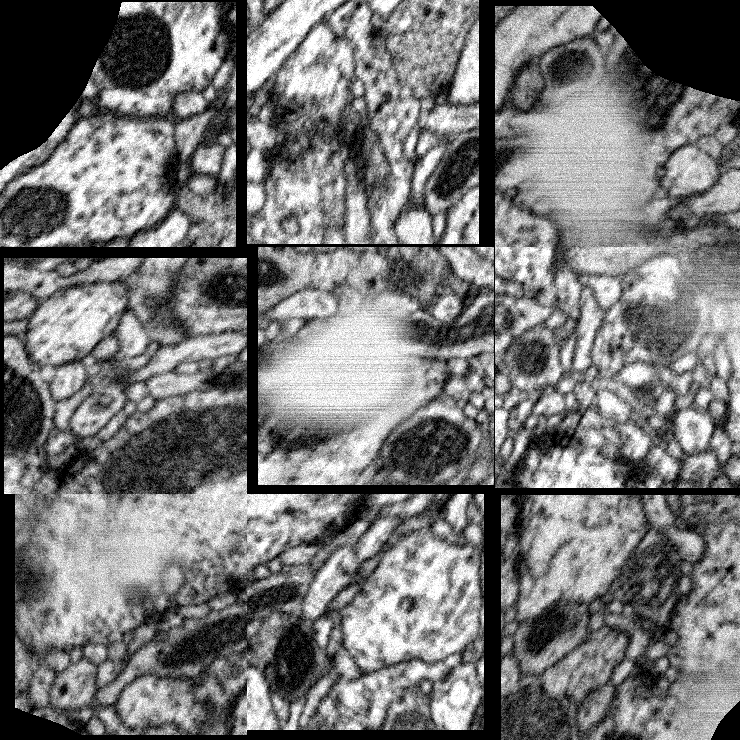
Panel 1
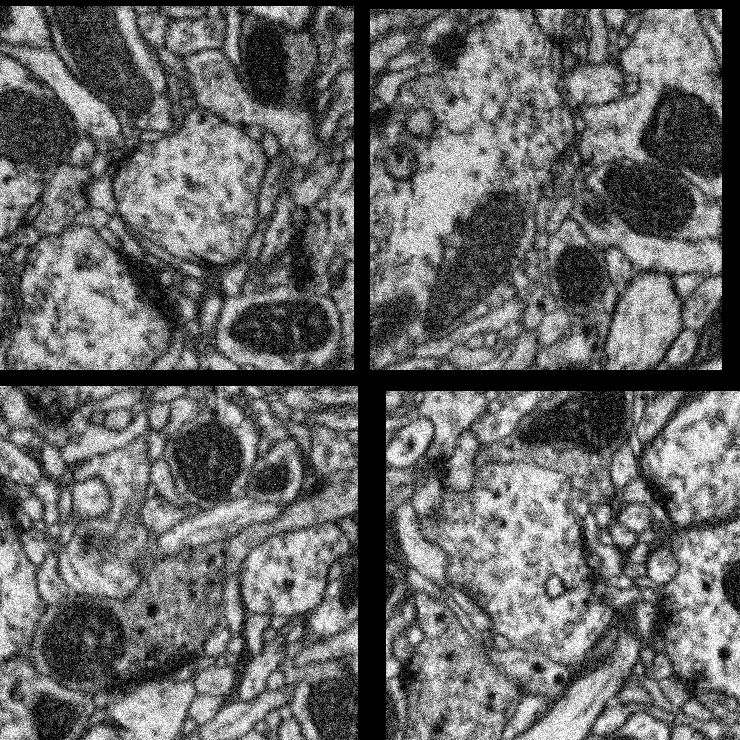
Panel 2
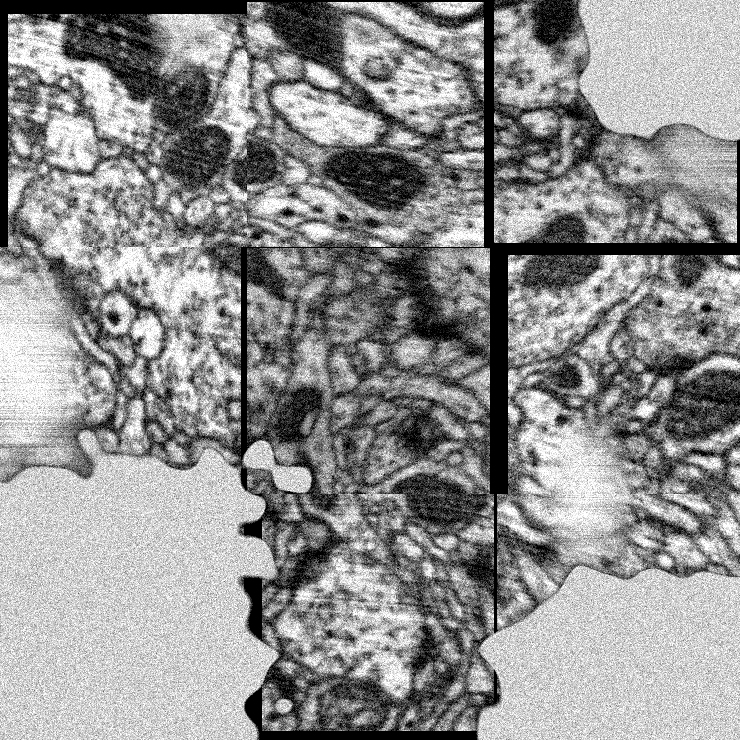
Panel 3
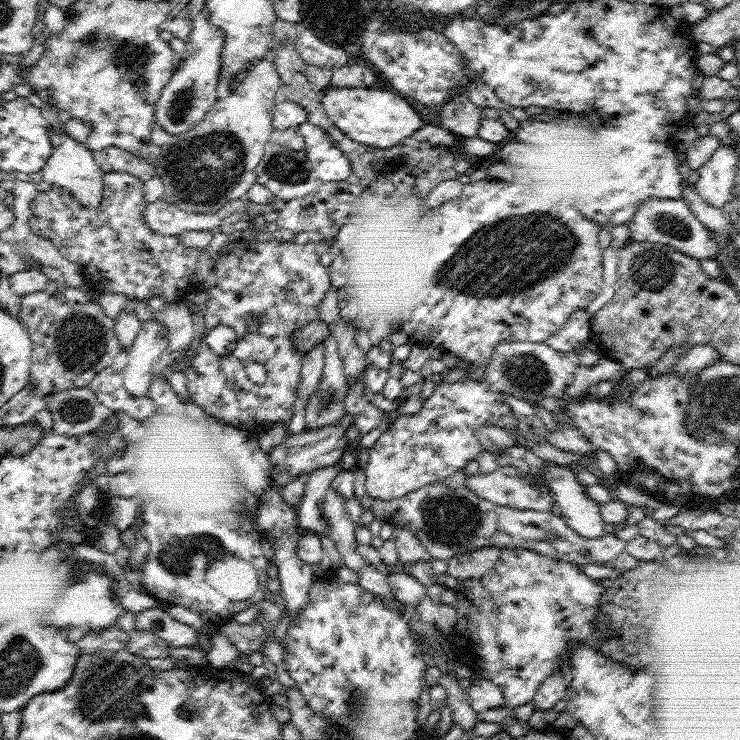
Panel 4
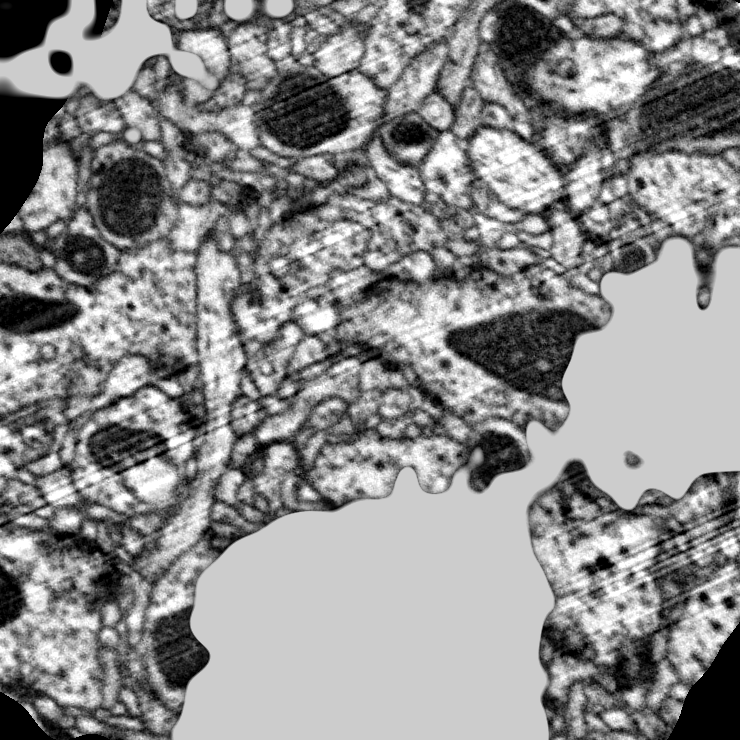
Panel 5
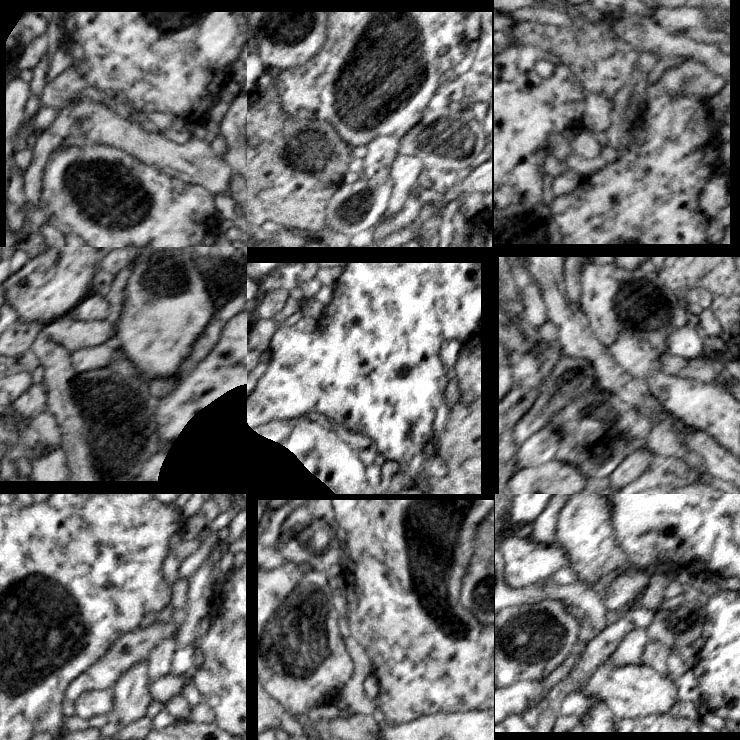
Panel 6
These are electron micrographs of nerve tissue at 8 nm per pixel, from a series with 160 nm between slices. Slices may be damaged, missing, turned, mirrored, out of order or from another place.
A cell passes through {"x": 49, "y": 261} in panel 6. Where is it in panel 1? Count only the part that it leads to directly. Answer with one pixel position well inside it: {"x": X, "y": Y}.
{"x": 67, "y": 324}

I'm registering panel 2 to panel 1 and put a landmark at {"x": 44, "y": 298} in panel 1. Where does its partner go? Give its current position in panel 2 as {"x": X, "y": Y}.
{"x": 692, "y": 309}

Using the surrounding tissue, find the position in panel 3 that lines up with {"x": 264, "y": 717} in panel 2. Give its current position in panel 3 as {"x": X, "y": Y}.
{"x": 696, "y": 486}

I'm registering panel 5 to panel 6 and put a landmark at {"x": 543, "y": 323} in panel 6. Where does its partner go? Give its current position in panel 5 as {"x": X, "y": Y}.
{"x": 303, "y": 205}

